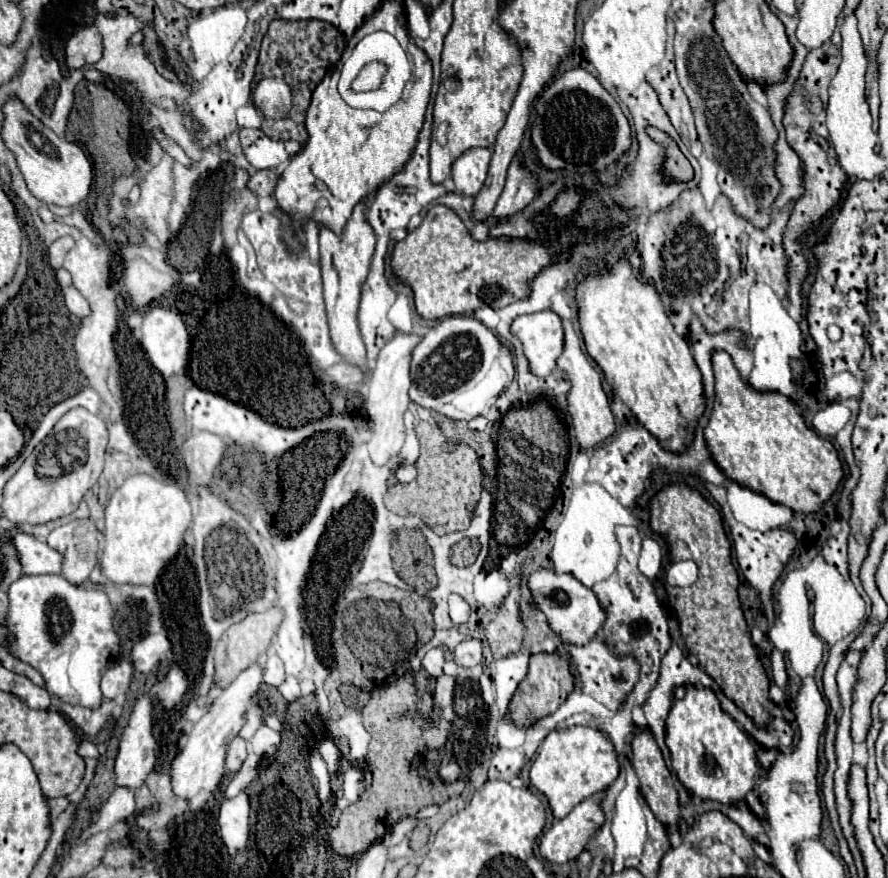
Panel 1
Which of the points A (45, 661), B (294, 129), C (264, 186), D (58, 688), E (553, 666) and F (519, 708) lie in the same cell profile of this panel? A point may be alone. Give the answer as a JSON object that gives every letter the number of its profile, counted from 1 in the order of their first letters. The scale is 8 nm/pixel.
{"A":1,"B":2,"C":3,"D":1,"E":4,"F":4}

